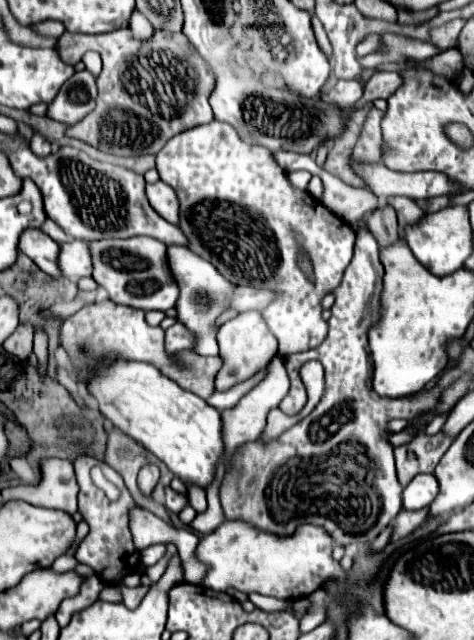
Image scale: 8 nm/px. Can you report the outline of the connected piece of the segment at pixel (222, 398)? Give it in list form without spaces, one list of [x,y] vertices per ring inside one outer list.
[[[260,370],[260,372],[258,372],[256,376],[252,376],[250,380],[246,380],[246,382],[242,382],[242,384],[234,386],[234,388],[230,388],[230,390],[226,390],[226,392],[214,392],[214,396],[210,396],[208,404],[214,406],[216,410],[230,408],[230,406],[234,406],[250,388],[254,388],[254,384],[258,384],[264,376],[266,376],[266,370]]]

